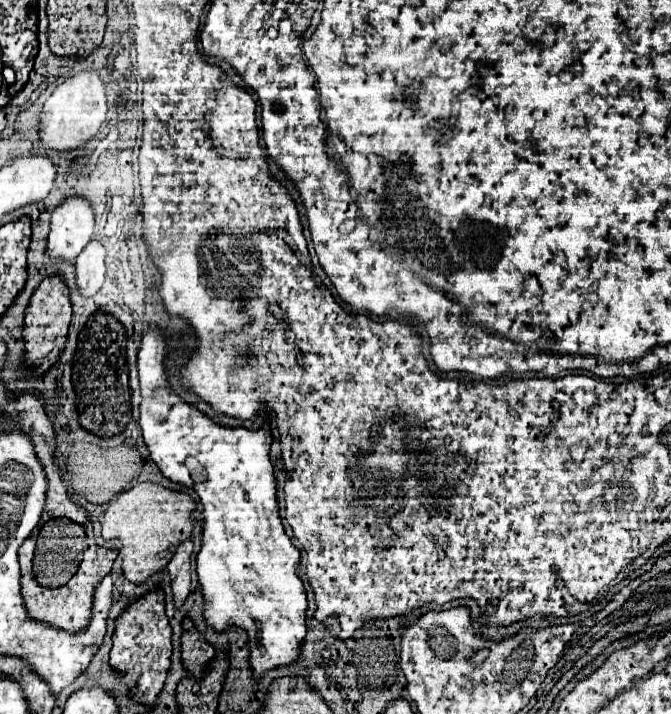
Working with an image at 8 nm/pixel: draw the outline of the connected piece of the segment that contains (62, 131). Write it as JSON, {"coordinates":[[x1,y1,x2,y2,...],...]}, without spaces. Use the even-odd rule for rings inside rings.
{"coordinates":[[95,71,77,73,75,77,57,85,57,89,45,101,41,111,41,123,39,123,39,139,49,151,65,153,65,151,81,149,85,147,87,141,95,137,97,129,105,121,105,115,107,115,105,83]]}

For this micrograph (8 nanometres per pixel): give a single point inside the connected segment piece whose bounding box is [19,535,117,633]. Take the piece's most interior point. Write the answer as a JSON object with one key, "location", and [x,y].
{"location":[69,607]}

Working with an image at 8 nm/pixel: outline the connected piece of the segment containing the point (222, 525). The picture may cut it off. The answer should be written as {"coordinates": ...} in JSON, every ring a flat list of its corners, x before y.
{"coordinates":[[149,325,141,341,141,351,137,361,139,383,141,383,141,407,139,407,141,435,149,449,151,459,157,463,161,473,173,483,191,487,201,497,205,531,203,531,203,547,197,555,197,573,199,573,199,587,205,599,203,619,215,633,223,633,229,627,241,627,247,633,249,665,253,677,259,681,269,669,295,663,299,659,301,645,307,635,305,627,307,597,305,597,305,587,297,577,299,549,285,535,275,497,277,485,275,485,273,465,269,461,269,447,273,439,267,425,259,431,249,431,243,427,237,429,221,427,195,407,181,401,173,393,165,377,165,367,163,367,165,353,167,353,165,335,155,325]]}

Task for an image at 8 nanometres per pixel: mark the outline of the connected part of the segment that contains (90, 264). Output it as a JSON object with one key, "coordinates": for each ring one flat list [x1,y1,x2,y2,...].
{"coordinates":[[91,241,77,257,75,271,79,293,83,297,93,297,105,279,105,247,99,241]]}

